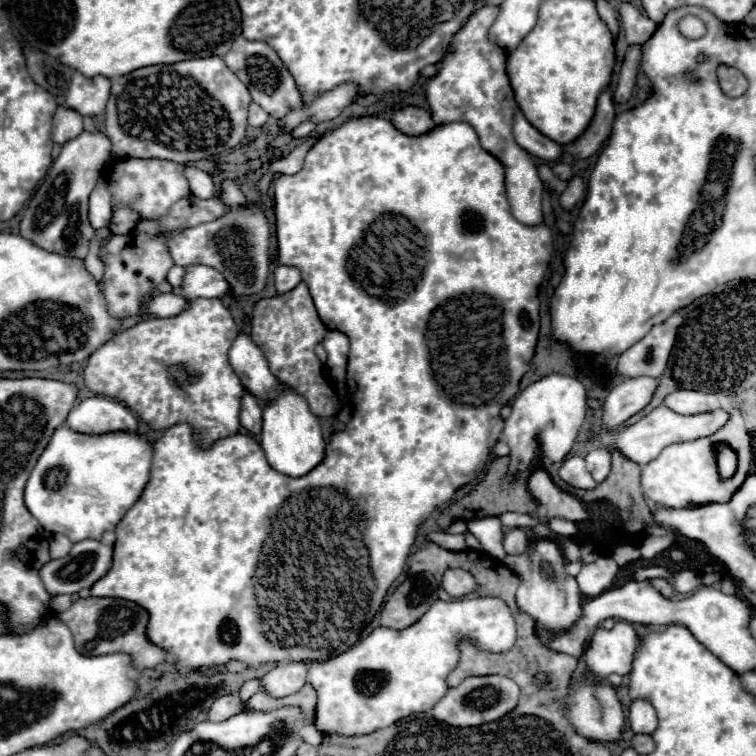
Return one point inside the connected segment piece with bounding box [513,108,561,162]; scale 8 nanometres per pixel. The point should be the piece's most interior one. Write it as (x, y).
(527, 136)

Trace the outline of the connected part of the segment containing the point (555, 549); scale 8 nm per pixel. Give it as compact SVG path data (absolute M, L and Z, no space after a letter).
M535 536L523 554L507 556L507 566L521 580L517 588L517 606L521 612L529 614L537 626L559 634L577 622L577 616L581 616L581 594L577 580L565 572L565 558L559 540Z

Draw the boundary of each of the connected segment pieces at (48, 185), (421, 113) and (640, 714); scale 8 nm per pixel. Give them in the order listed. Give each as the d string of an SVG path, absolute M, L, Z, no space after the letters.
M83 130L79 136L63 144L59 156L53 160L45 180L33 194L25 208L19 234L33 240L37 246L49 252L61 252L75 258L85 258L89 250L89 240L93 238L93 228L87 218L89 194L97 184L105 158L111 156L109 138L103 132Z
M403 108L399 112L393 114L393 126L409 136L419 136L429 132L429 128L433 128L433 120L431 114L423 108Z
M637 698L629 706L629 726L635 734L651 734L657 728L657 714L649 700Z

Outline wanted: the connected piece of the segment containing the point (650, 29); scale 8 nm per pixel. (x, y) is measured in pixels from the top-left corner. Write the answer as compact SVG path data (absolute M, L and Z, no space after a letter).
M623 2L619 12L623 18L625 38L631 46L633 44L645 44L649 40L649 36L653 36L653 32L657 30L657 24L651 18L643 16L631 2Z

